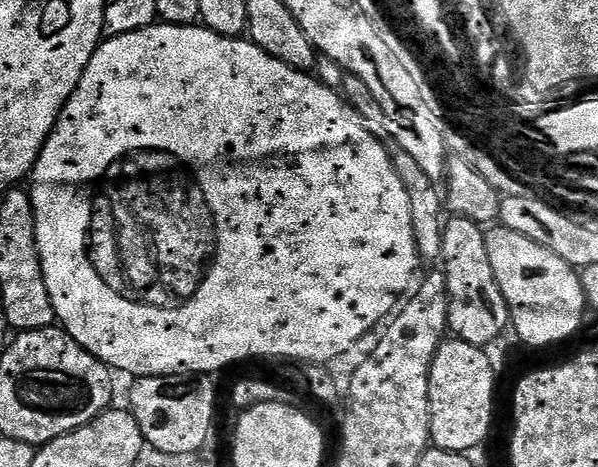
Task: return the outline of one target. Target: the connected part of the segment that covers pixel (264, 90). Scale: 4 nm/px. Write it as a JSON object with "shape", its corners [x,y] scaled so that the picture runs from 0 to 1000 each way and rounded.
{"shape":[[[269,45],[227,71],[172,81],[154,131],[147,131],[147,148],[140,148],[140,165],[134,165],[134,182],[127,182],[120,208],[107,225],[55,366],[47,377],[47,407],[60,473],[60,533],[67,550],[67,576],[74,585],[74,610],[80,610],[80,636],[87,636],[92,685],[142,752],[159,760],[179,786],[192,797],[206,794],[211,803],[239,812],[269,803],[356,805],[358,794],[371,794],[390,777],[408,775],[410,769],[500,769],[505,782],[555,779],[557,769],[582,758],[630,692],[644,694],[661,672],[667,655],[666,638],[672,630],[677,634],[694,612],[692,587],[699,580],[699,563],[702,565],[696,507],[689,490],[689,430],[682,430],[682,405],[669,370],[662,370],[659,360],[654,317],[645,317],[639,304],[634,291],[617,281],[602,242],[590,238],[560,188],[538,180],[523,158],[475,139],[475,131],[455,122],[446,109],[418,90],[416,81],[390,84],[368,71],[355,71],[336,54],[296,58]]]}

